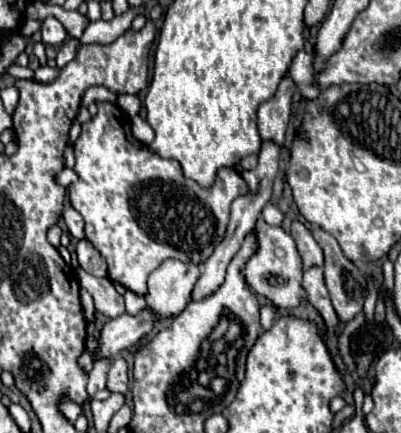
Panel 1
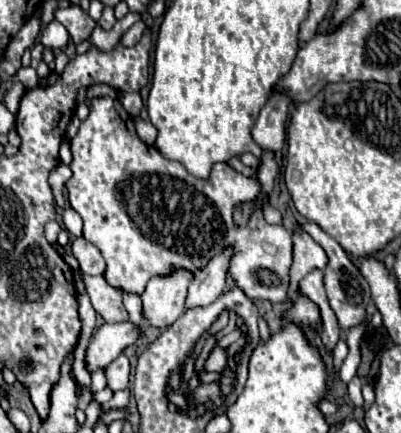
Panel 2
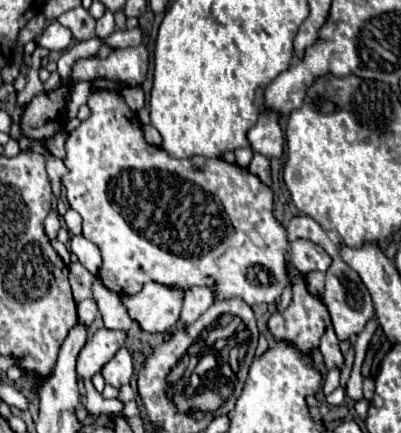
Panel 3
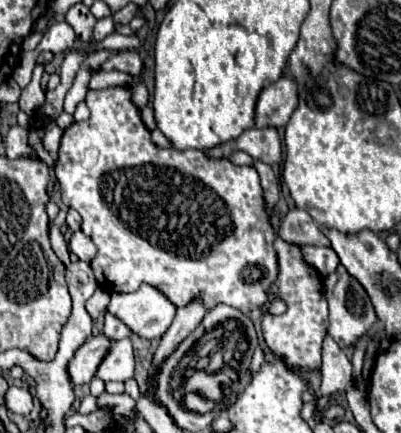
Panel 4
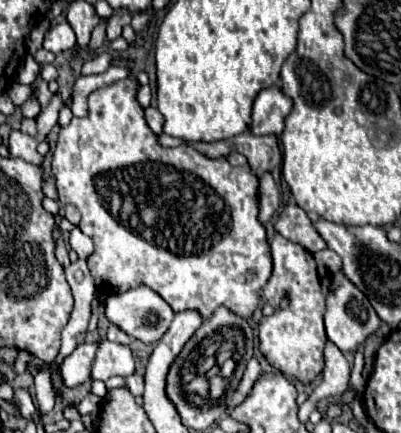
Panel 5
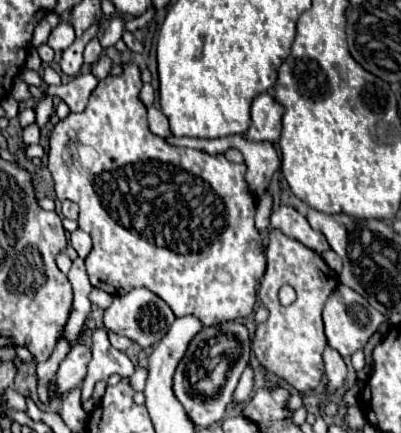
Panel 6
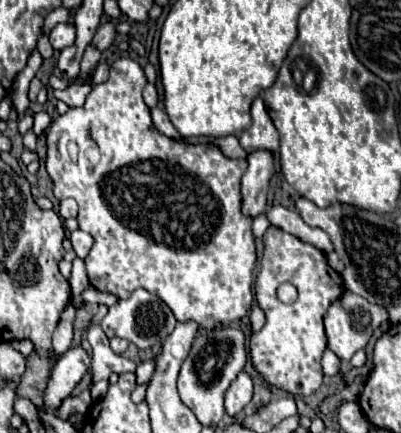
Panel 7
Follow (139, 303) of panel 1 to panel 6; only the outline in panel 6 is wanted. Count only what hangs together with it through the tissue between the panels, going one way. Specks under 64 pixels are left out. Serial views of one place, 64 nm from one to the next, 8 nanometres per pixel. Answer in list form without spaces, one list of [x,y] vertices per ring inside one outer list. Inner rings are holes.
[[[96,328],[92,332],[92,360],[88,364],[88,376],[82,384],[82,402],[92,396],[94,384],[98,380],[108,380],[112,374],[132,376],[134,364],[124,352],[112,348],[112,344],[108,342],[108,334],[102,328]]]

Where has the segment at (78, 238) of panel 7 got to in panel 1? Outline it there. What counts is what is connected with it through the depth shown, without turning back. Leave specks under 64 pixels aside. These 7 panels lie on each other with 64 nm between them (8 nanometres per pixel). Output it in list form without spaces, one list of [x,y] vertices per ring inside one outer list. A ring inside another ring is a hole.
[[[80,240],[76,246],[76,256],[80,262],[80,268],[86,270],[92,276],[106,276],[106,260],[102,254],[88,242]]]

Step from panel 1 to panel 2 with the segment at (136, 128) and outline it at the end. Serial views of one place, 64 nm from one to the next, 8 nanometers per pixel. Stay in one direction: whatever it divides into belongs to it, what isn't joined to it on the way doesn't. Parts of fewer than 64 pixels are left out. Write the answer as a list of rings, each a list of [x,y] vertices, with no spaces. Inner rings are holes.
[[[136,118],[136,132],[138,132],[138,136],[146,142],[146,144],[154,144],[156,142],[156,136],[158,136],[158,130],[150,124],[150,122],[144,122],[144,120],[140,120],[140,118]]]

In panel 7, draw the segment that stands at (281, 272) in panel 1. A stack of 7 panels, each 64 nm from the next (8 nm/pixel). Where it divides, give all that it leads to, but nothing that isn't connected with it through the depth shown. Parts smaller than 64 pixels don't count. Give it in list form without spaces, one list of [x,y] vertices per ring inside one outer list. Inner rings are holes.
[[[120,58],[114,64],[110,64],[110,78],[104,84],[98,84],[90,90],[90,94],[86,96],[84,106],[78,108],[68,108],[66,114],[58,116],[52,126],[46,132],[46,144],[48,144],[48,154],[46,154],[46,170],[54,182],[54,196],[58,200],[64,198],[74,198],[78,202],[78,222],[80,228],[84,232],[90,232],[94,238],[94,246],[90,250],[90,254],[86,256],[86,270],[88,270],[88,278],[90,284],[100,290],[100,292],[108,292],[114,294],[118,298],[128,298],[134,290],[144,288],[150,294],[156,294],[158,298],[162,298],[170,310],[174,312],[178,322],[184,320],[194,320],[200,328],[204,330],[212,330],[218,326],[228,326],[236,320],[240,320],[242,316],[246,316],[250,304],[252,304],[252,270],[254,270],[254,262],[256,262],[256,248],[254,248],[254,238],[252,238],[252,220],[242,216],[240,212],[240,178],[242,172],[246,170],[248,162],[244,158],[232,160],[226,158],[216,146],[210,144],[180,144],[168,136],[164,136],[162,132],[156,132],[156,128],[152,128],[152,116],[150,116],[150,108],[144,104],[142,100],[142,90],[148,84],[144,70],[130,58]]]

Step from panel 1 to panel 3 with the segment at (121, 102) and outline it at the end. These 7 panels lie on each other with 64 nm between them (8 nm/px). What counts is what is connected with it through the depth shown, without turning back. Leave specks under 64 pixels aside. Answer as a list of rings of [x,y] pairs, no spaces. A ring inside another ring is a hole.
[[[126,86],[124,90],[120,90],[122,92],[122,96],[126,98],[126,102],[128,102],[128,106],[134,110],[134,112],[138,112],[142,106],[144,106],[144,102],[146,102],[146,98],[144,98],[144,92],[142,92],[142,88],[140,86],[136,86],[136,88],[132,88],[132,86]]]

